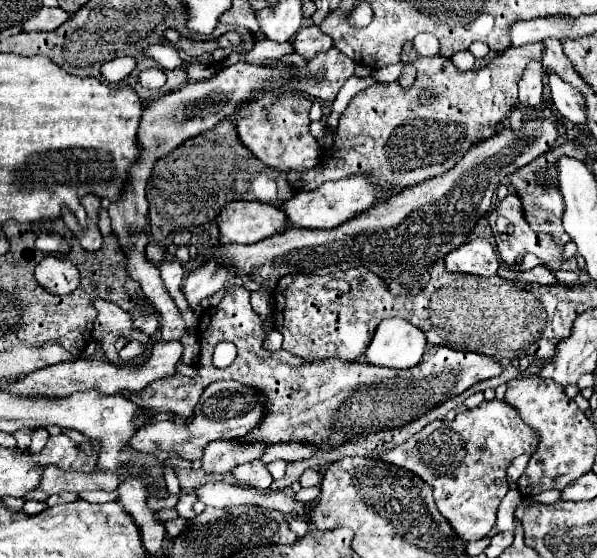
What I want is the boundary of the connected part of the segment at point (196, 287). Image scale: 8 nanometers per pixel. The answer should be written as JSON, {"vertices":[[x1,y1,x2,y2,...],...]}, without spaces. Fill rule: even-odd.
{"vertices":[[210,258,200,268,196,268,192,274,188,274,188,278,184,282,184,296,186,296,188,304,190,304,190,308,194,312,200,312,200,304,198,302,208,298,208,296,212,296,212,294,216,294,218,290,226,288,228,284,244,286,248,290,260,288,252,280,236,276,236,272,232,272,232,268,218,264,216,258]]}

